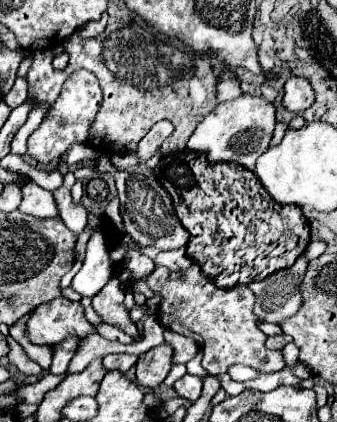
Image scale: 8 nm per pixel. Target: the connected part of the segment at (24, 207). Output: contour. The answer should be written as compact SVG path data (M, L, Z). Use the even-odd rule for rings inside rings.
M24 183L22 193L24 193L24 199L22 199L22 205L20 205L22 213L42 217L42 219L60 217L56 199L54 199L54 195L50 191L38 187L36 183Z

